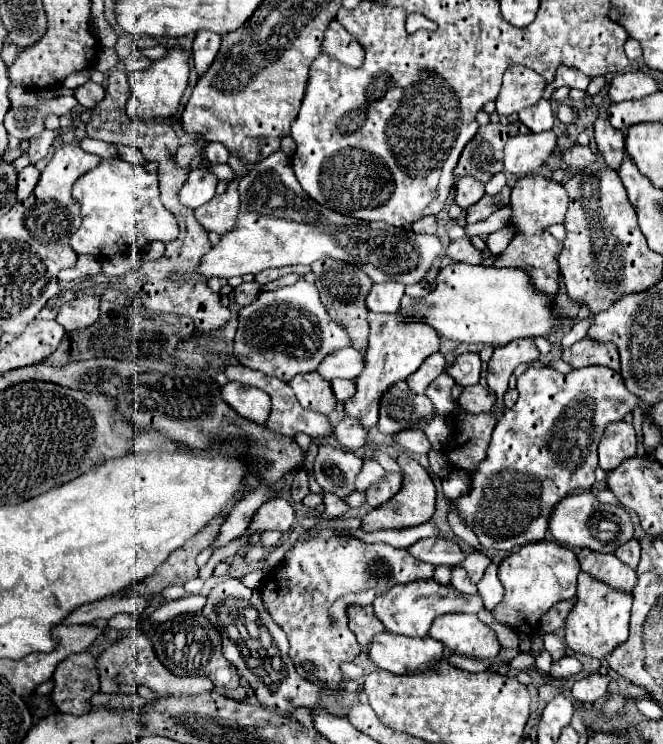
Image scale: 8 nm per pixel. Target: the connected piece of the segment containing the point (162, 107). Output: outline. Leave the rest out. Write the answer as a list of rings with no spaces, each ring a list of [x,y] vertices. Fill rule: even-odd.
[[[172,49],[164,59],[154,61],[148,71],[138,71],[130,75],[132,93],[126,103],[126,111],[132,119],[152,121],[162,117],[172,117],[180,107],[180,97],[188,85],[188,55],[182,49]]]

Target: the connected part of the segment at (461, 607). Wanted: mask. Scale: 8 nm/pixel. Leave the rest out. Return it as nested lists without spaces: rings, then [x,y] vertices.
[[[434,579],[396,585],[374,601],[374,613],[384,623],[386,631],[400,633],[406,637],[426,637],[432,621],[446,613],[480,613],[484,611],[480,595],[462,595],[452,585],[440,585]]]

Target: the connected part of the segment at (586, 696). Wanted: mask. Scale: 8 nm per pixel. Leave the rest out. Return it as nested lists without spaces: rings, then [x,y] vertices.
[[[592,673],[584,679],[574,681],[570,693],[574,699],[580,699],[584,703],[594,703],[598,697],[606,693],[606,687],[608,687],[608,677],[600,673]]]

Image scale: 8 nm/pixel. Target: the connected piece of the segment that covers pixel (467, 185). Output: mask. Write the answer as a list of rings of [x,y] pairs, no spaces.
[[[464,177],[460,181],[456,181],[456,195],[454,195],[454,203],[466,211],[470,205],[474,205],[478,199],[482,199],[484,195],[484,185],[476,179]]]

